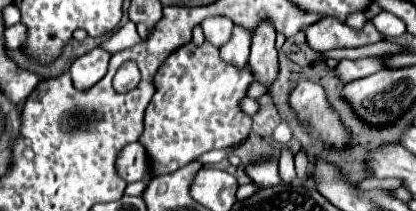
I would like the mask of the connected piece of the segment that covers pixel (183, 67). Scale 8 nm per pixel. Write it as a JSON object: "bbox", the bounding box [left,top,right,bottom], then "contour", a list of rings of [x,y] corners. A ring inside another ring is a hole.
{"bbox":[138,41,252,175],"contour":[[[206,41],[202,47],[190,43],[172,53],[158,71],[158,79],[154,79],[156,93],[146,109],[144,133],[138,139],[146,149],[154,175],[172,173],[208,151],[228,149],[244,141],[250,133],[252,117],[240,111],[238,101],[252,81],[248,67],[234,69],[222,63],[218,49]]]}

